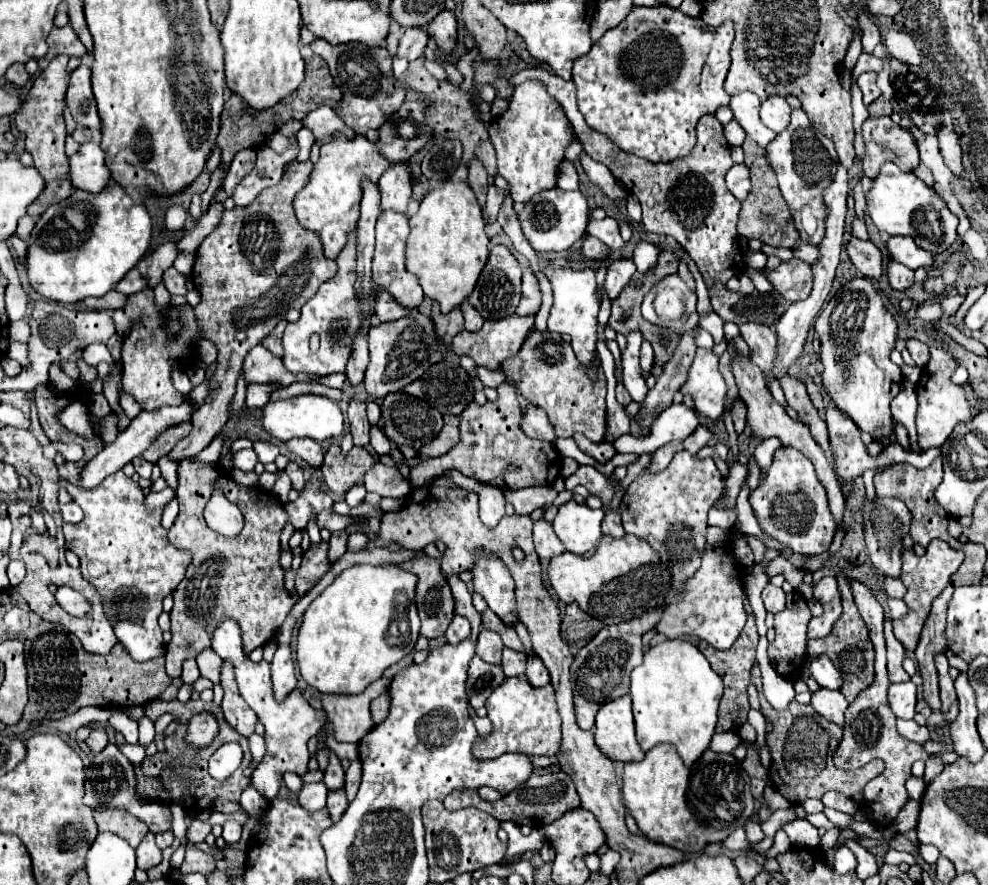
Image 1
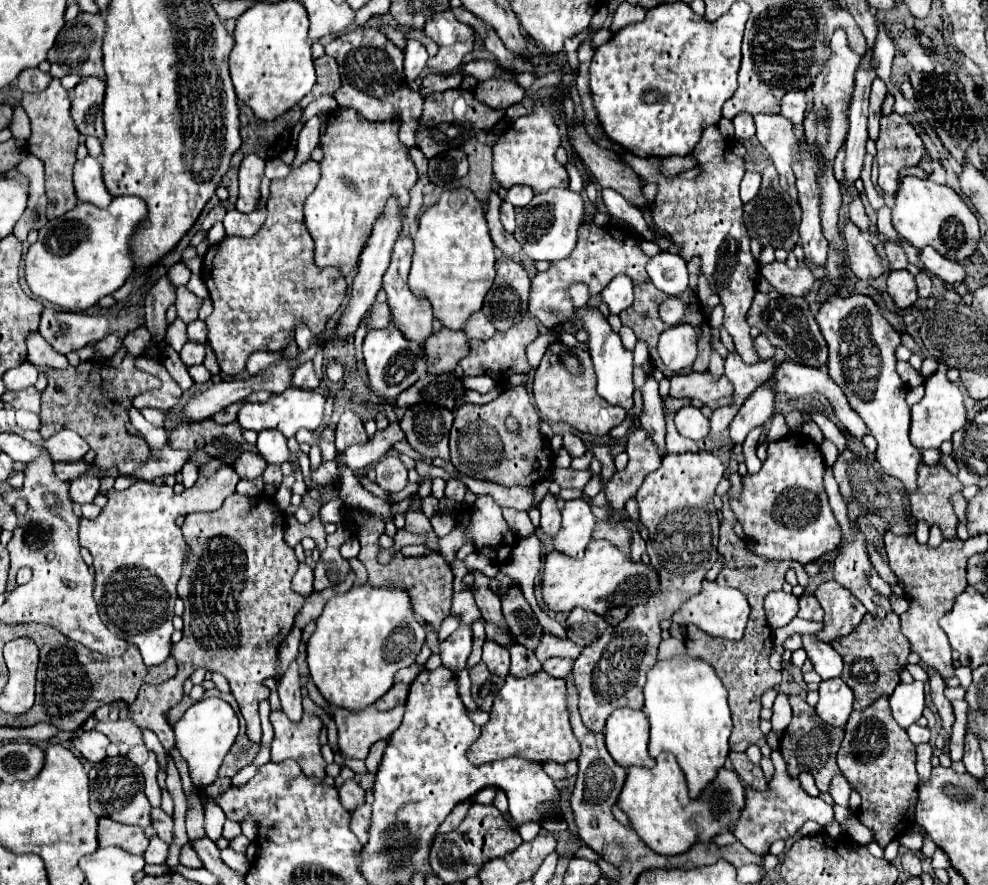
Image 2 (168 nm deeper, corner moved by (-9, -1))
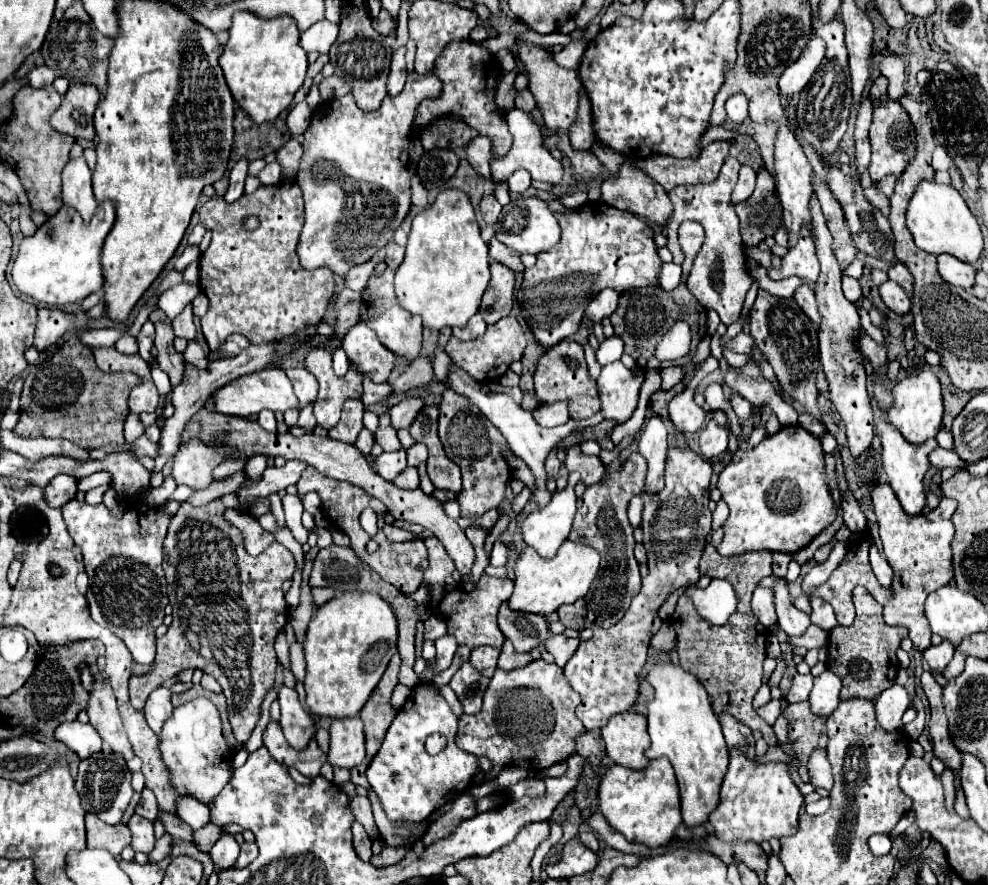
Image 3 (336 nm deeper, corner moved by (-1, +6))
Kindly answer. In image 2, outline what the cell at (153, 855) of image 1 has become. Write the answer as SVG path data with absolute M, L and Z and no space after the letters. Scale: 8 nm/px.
M150 832L148 838L150 838L150 846L148 846L148 850L144 852L146 864L164 864L164 862L166 862L166 856L168 856L168 844L164 844L164 842L156 836L156 832Z

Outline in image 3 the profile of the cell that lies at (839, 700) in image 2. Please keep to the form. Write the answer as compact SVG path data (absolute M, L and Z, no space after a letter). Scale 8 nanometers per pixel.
M826 669L822 675L814 677L814 689L810 693L810 711L822 717L828 717L840 701L840 677L836 677L830 669Z

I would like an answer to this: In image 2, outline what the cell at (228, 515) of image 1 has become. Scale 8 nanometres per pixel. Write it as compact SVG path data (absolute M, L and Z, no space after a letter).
M222 466L212 478L200 478L192 488L174 494L170 486L136 482L126 490L110 488L104 496L108 504L96 520L80 520L80 544L90 550L96 570L94 600L102 622L120 638L136 644L146 666L158 666L170 656L172 618L176 584L182 576L188 544L176 526L178 516L190 512L213 512L234 492L238 474Z

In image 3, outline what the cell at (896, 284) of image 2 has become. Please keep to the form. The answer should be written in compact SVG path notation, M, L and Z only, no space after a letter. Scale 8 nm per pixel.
M886 281L880 285L880 297L882 297L884 305L890 311L894 311L896 315L906 315L910 311L910 297L894 281Z

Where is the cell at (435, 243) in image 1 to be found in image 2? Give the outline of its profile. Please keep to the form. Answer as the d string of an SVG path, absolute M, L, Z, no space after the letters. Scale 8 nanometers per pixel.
M468 188L448 190L420 216L408 286L414 294L424 294L430 300L434 316L444 326L462 330L468 316L482 308L484 296L494 282L494 262L494 244L482 202Z

